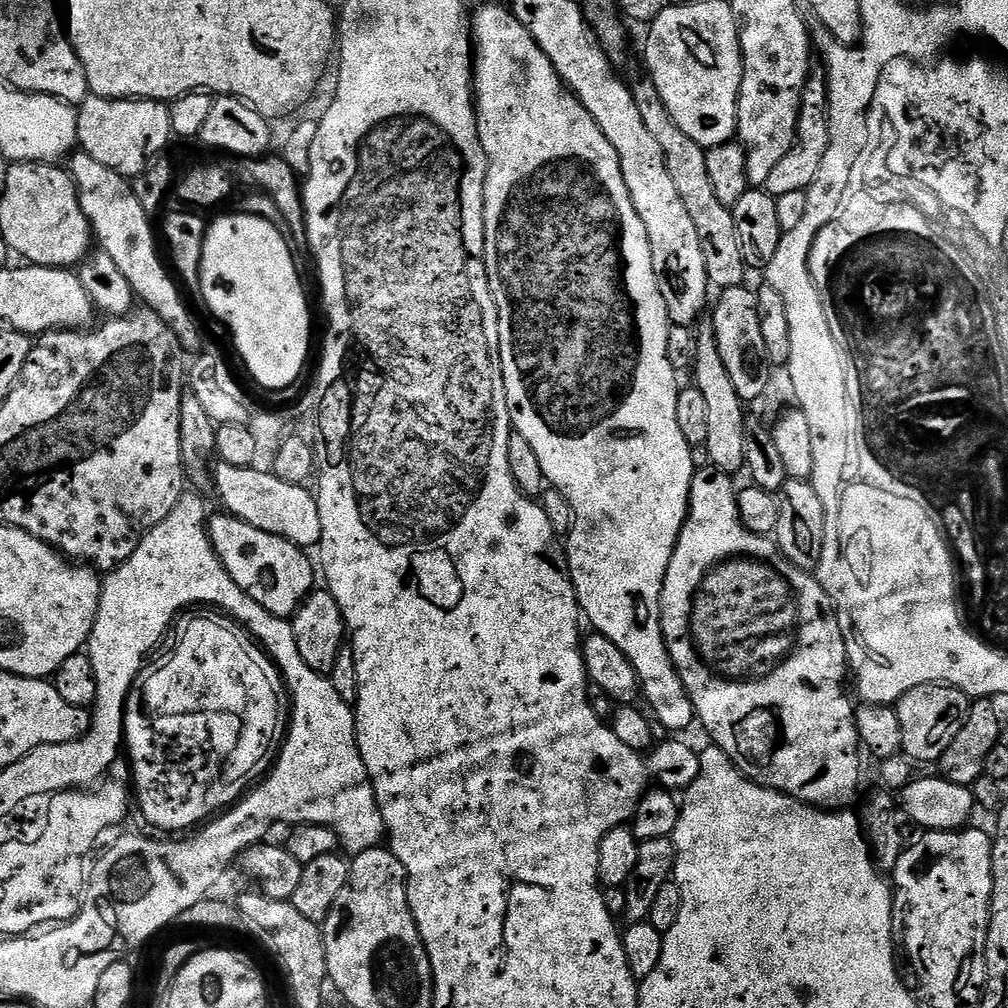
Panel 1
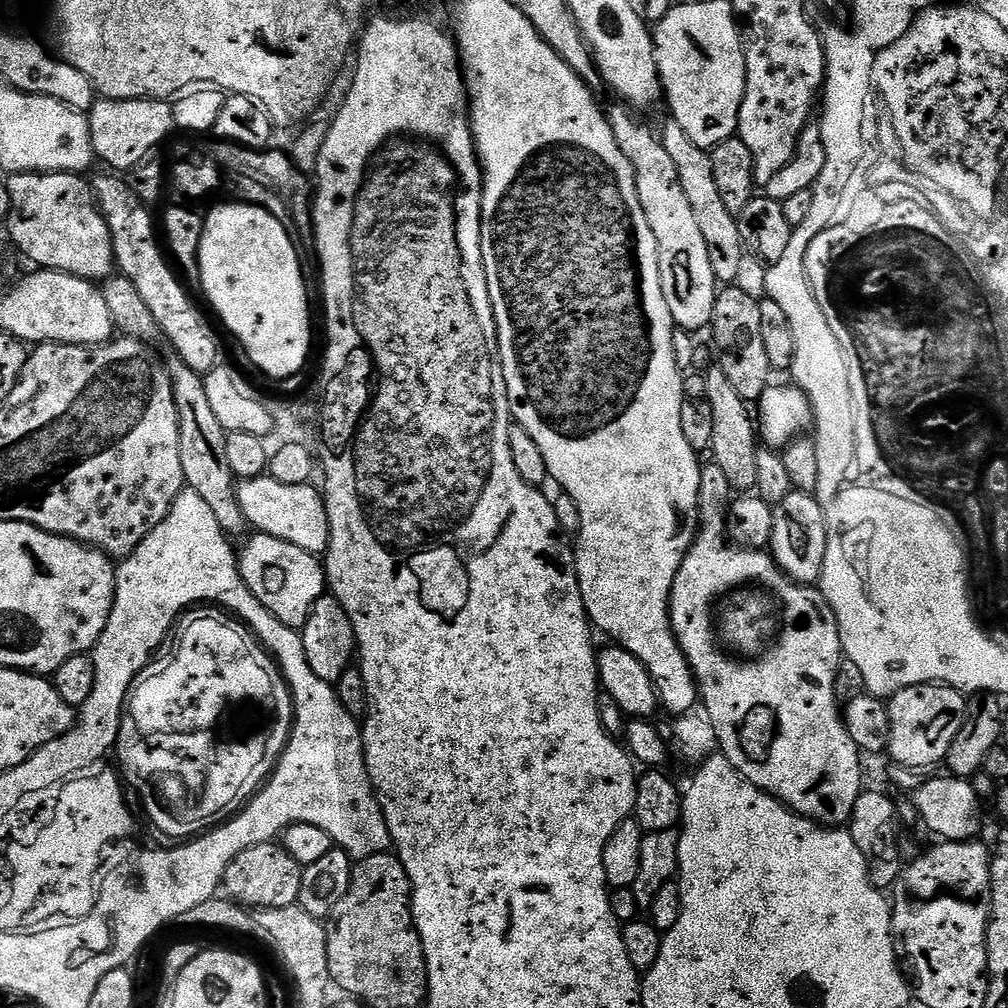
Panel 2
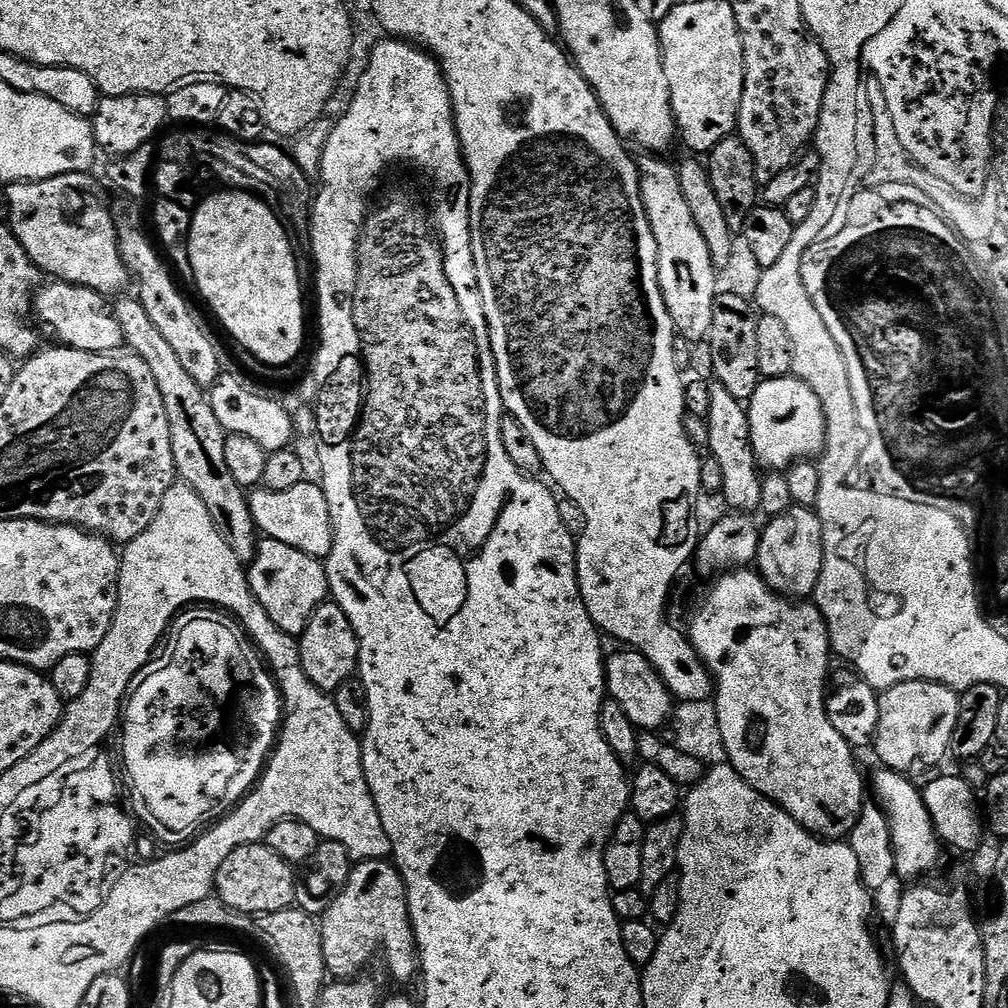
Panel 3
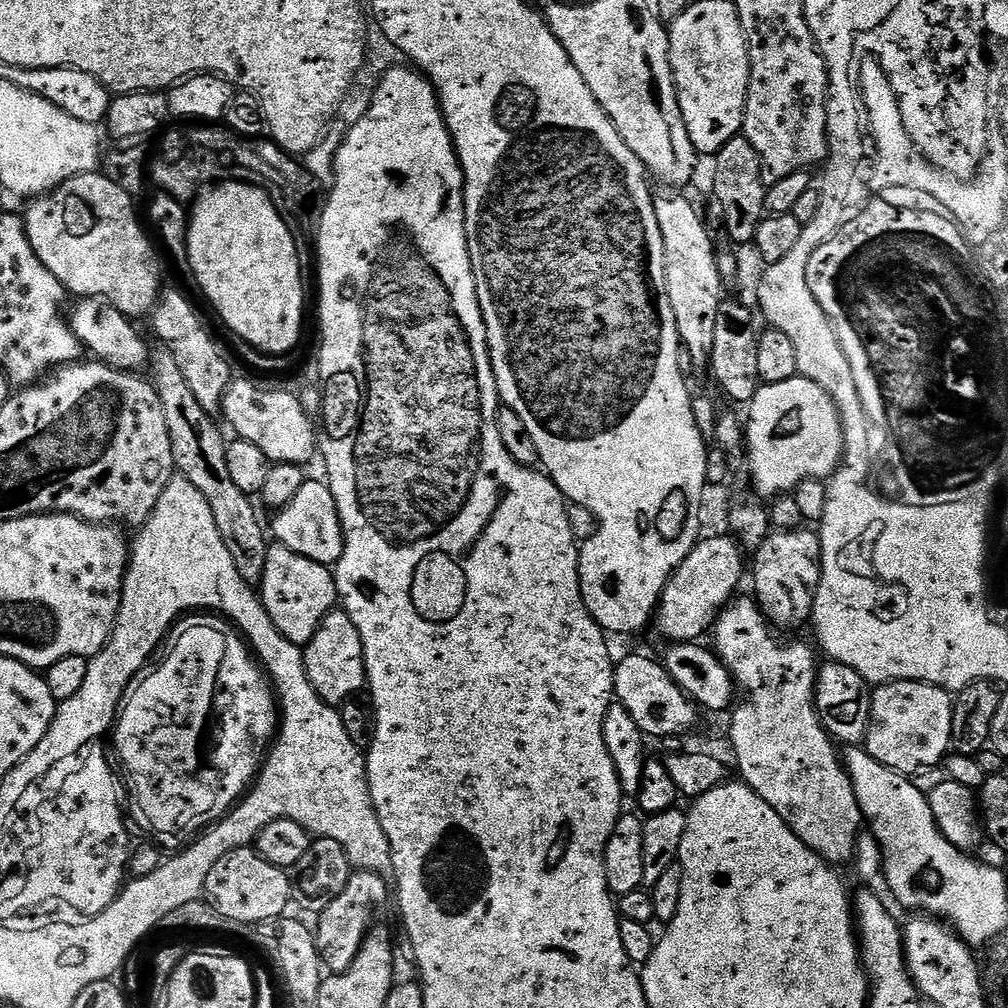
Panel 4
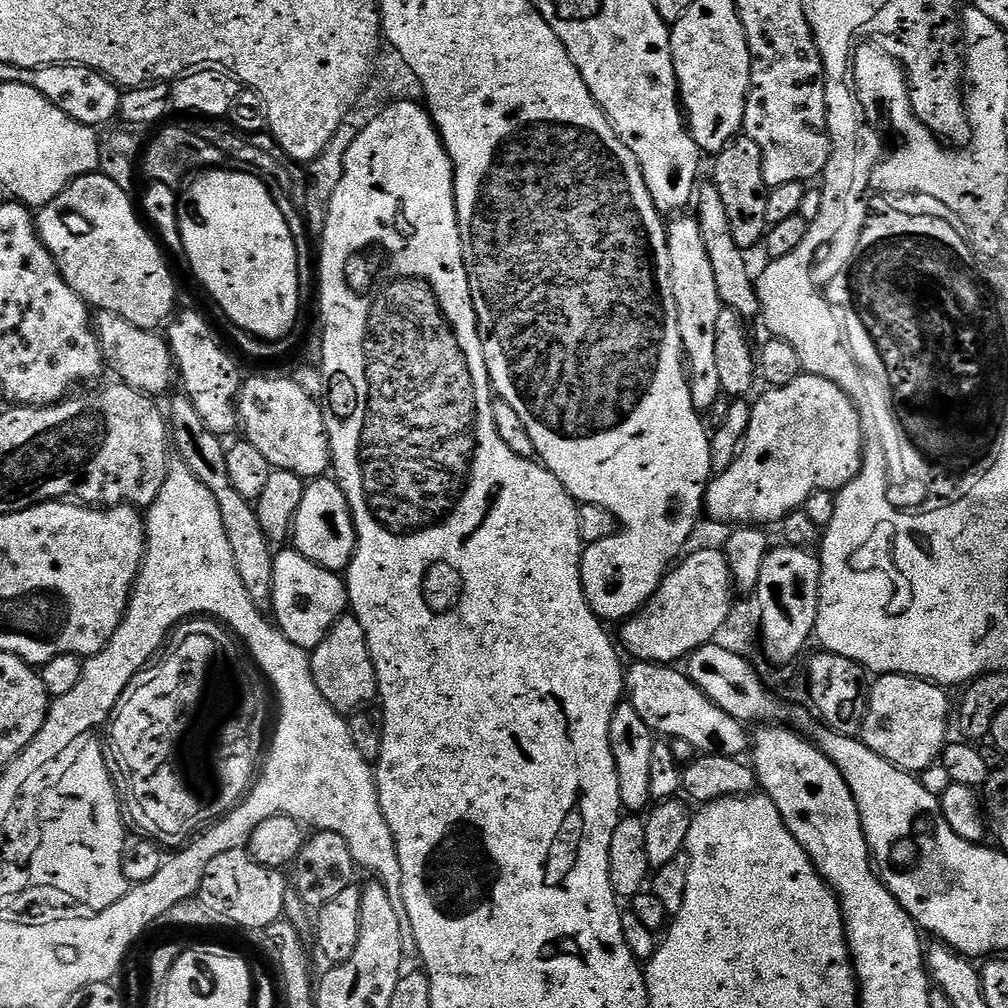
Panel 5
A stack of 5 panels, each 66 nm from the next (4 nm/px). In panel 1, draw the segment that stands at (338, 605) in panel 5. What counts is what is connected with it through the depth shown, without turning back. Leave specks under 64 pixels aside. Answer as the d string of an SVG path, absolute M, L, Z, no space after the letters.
M223 514L224 516L216 516L207 521L208 537L212 539L214 550L218 554L218 558L222 562L224 569L230 574L230 578L234 578L234 582L238 582L238 586L244 592L250 594L250 598L255 604L267 610L275 616L283 616L291 618L295 616L296 611L300 609L304 599L308 597L308 593L313 591L315 580L318 576L312 573L312 564L308 561L309 553L297 546L291 544L290 541L282 539L274 534L266 534L266 530L258 530L254 526L244 523L234 515Z

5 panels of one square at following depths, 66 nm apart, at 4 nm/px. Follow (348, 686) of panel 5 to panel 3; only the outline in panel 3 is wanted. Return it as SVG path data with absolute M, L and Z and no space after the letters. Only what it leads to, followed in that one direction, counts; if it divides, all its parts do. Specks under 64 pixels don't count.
M325 602L314 610L306 630L298 638L300 645L302 670L310 682L323 692L335 693L338 686L357 675L360 662L360 639L356 636L350 618L334 602Z

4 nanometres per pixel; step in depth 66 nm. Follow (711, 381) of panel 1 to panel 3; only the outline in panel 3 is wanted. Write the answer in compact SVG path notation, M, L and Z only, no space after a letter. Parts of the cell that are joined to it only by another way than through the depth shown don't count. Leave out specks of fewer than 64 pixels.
M713 383L711 387L708 392L708 448L712 451L709 452L711 459L716 460L722 469L722 486L719 491L724 495L725 502L730 506L729 509L745 514L755 513L762 502L762 469L760 461L754 454L747 407L738 398L734 398L734 394L726 390L726 386Z

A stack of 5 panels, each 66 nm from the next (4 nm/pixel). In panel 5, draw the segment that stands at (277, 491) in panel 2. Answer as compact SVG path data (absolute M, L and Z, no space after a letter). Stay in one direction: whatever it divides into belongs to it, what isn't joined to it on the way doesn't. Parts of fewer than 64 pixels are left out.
M316 478L305 487L302 494L302 506L298 506L298 514L294 517L290 540L291 543L296 543L293 544L295 551L318 566L337 574L347 569L348 563L352 561L352 551L356 549L356 527L352 524L352 511L348 508L344 492L335 479Z

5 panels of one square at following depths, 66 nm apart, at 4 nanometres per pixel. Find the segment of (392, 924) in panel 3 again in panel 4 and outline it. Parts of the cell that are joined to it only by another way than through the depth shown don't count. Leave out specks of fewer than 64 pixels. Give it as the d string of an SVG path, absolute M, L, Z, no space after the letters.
M353 871L350 882L346 882L346 890L342 890L342 894L338 894L338 898L330 902L330 906L319 909L320 921L314 924L314 935L321 965L329 973L344 972L360 953L364 937L373 927L372 915L375 914L376 907L390 896L389 885L387 888L384 880L385 877L378 872Z

